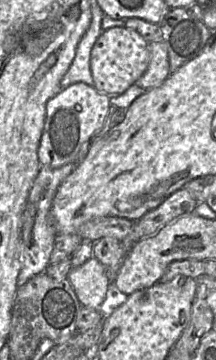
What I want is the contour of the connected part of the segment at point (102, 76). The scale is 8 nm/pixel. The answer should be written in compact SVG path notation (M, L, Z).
M112 27L103 30L93 45L90 69L94 87L108 96L118 96L145 73L150 62L148 42L135 30L126 27Z

